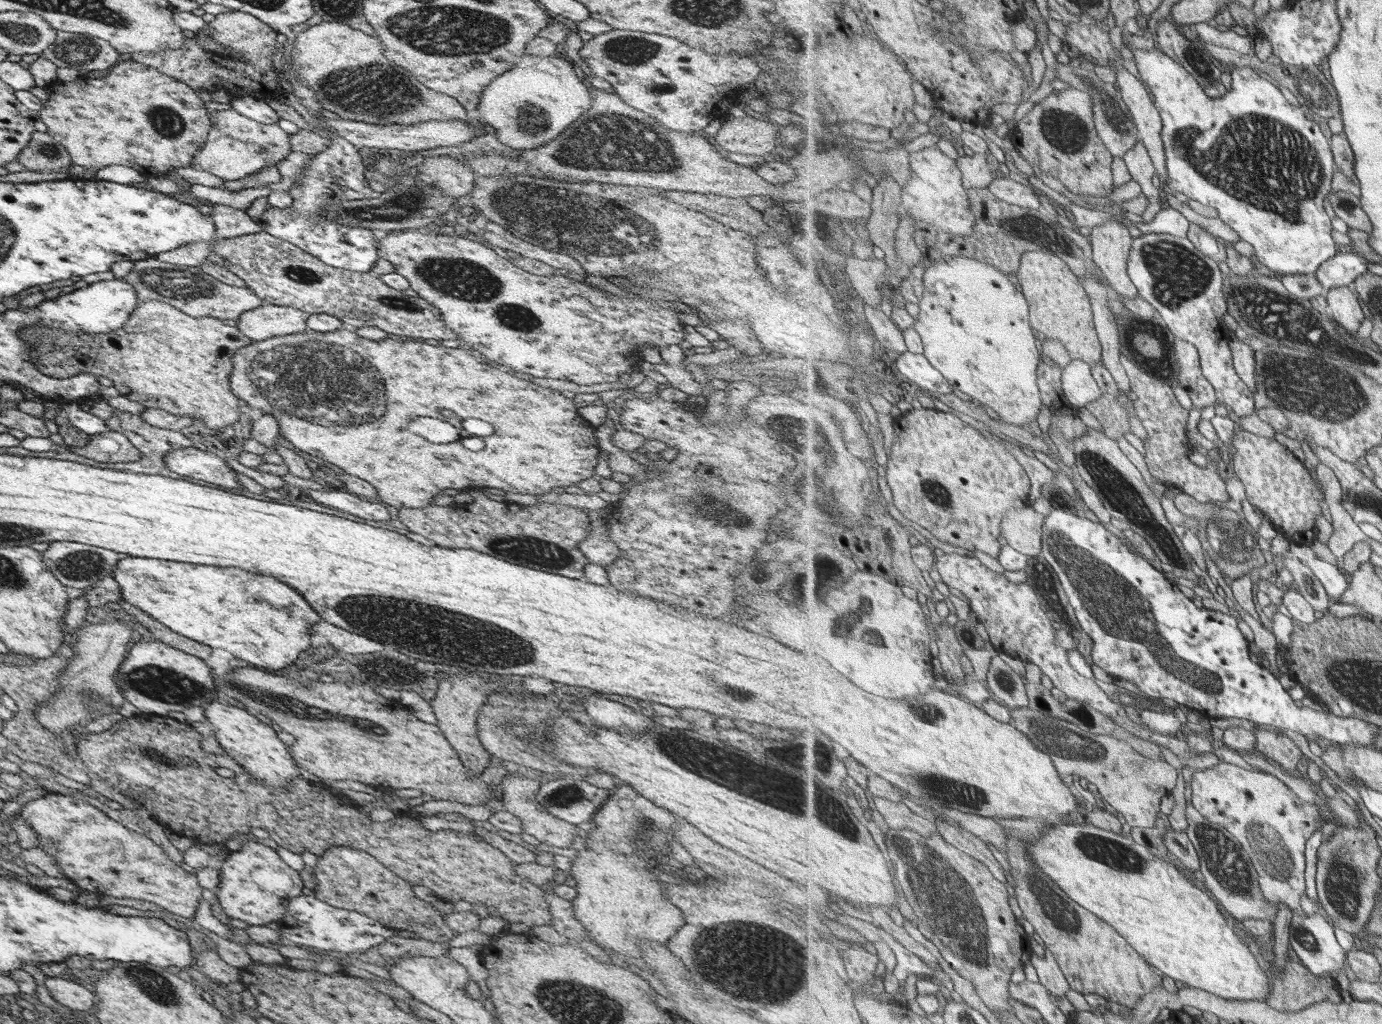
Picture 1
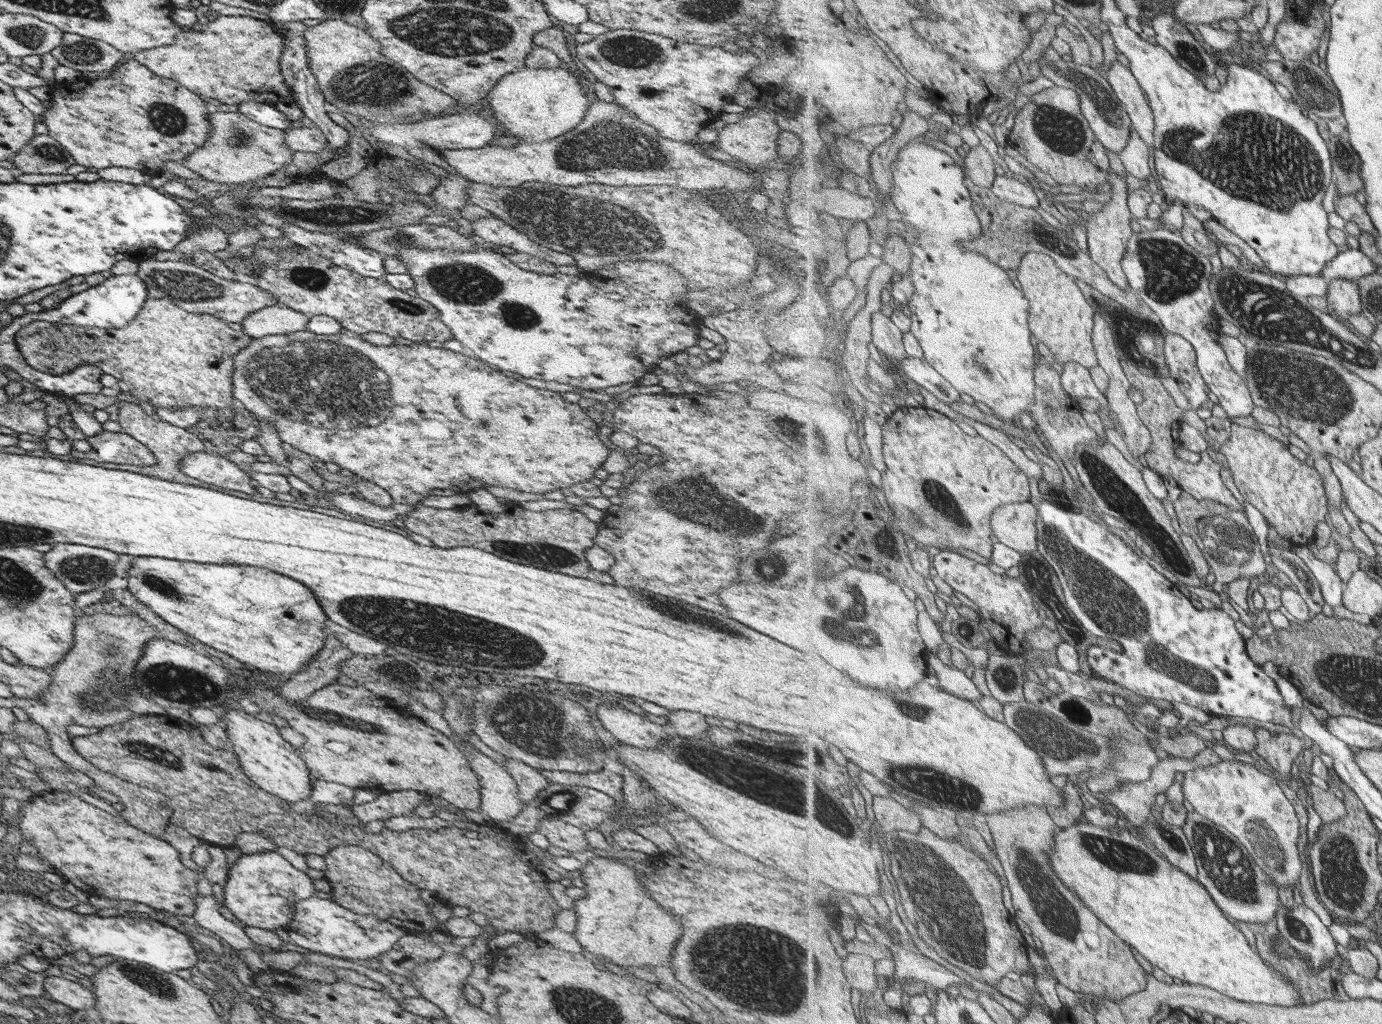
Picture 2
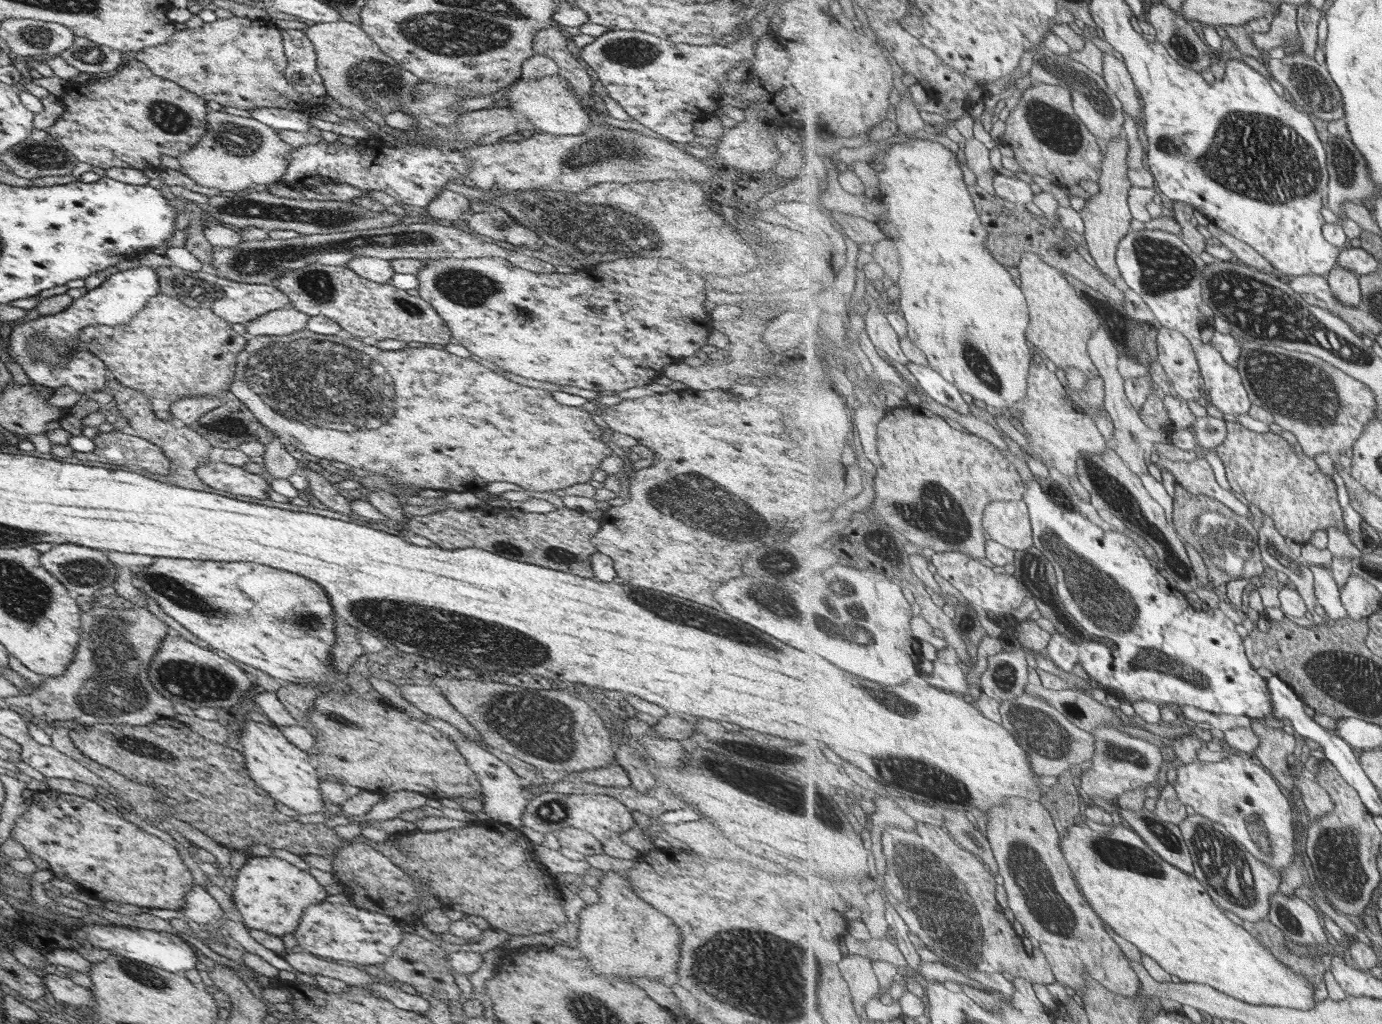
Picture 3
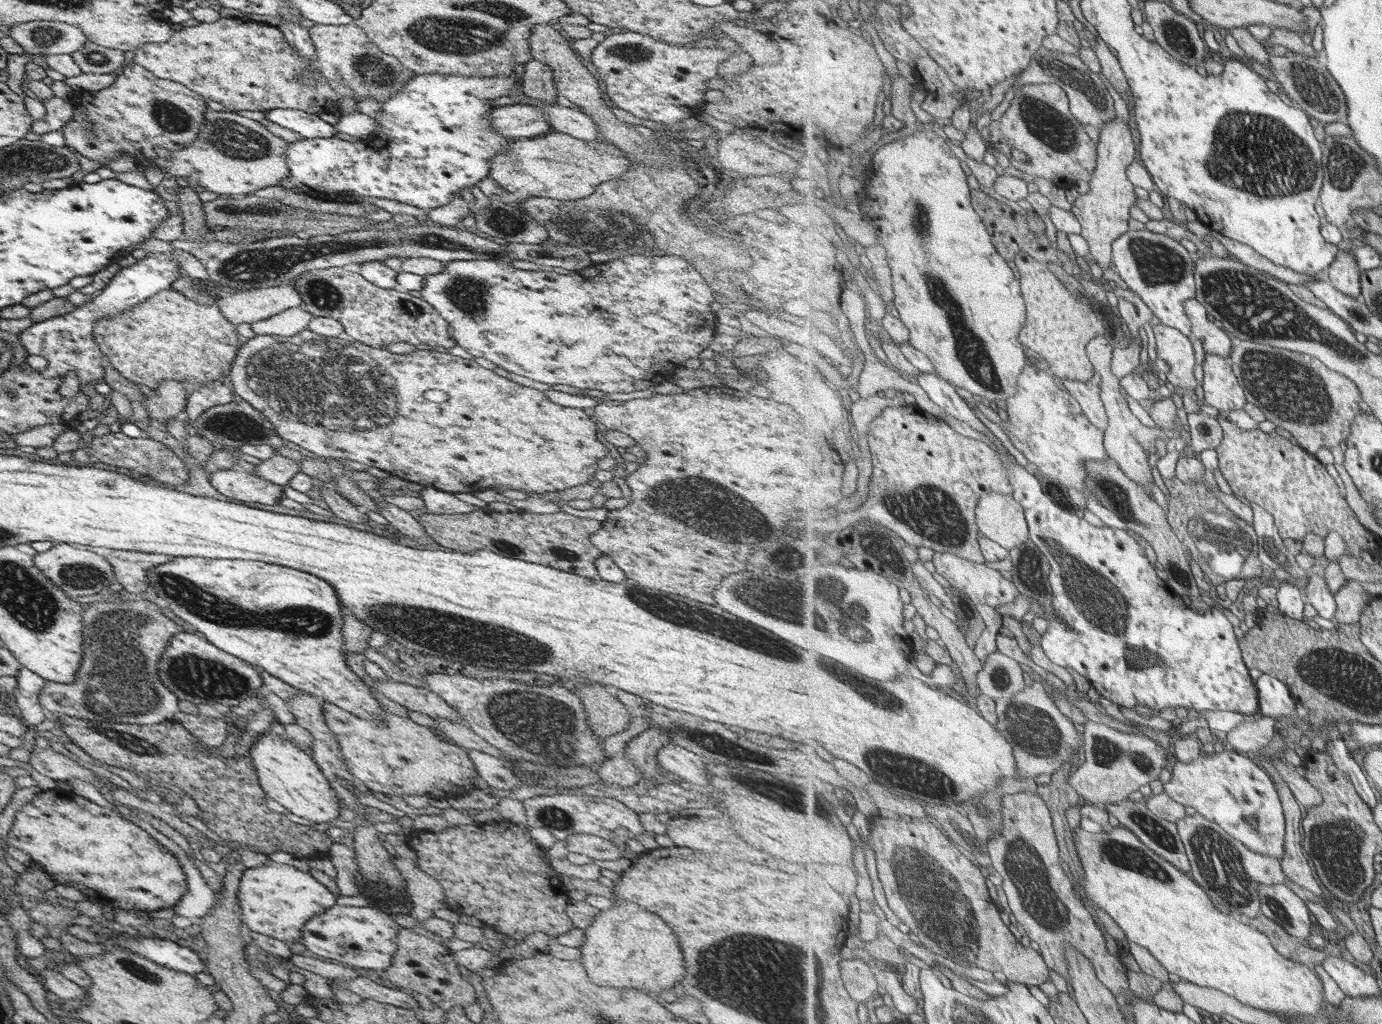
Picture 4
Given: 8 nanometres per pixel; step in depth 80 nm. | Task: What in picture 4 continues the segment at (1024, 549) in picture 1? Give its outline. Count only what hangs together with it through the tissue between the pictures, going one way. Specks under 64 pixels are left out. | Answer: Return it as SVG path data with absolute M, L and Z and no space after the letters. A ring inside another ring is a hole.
M998 492L984 494L979 505L975 508L975 514L977 514L981 536L998 542L1008 551L1025 544L1030 539L1030 526L1025 510L1015 498L1012 498L1011 494L999 494Z

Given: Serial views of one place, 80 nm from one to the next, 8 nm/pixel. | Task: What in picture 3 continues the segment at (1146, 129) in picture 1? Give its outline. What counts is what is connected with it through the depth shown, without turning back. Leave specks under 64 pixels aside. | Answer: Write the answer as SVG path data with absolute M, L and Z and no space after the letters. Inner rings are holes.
M1103 52L1103 77L1109 89L1122 102L1124 110L1133 116L1136 123L1145 131L1144 102L1124 59L1119 60L1111 52Z

